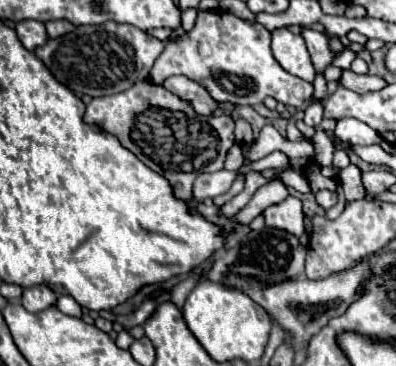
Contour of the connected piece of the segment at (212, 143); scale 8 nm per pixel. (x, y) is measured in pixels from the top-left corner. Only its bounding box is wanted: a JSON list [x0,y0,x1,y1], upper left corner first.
[83,81,235,201]

